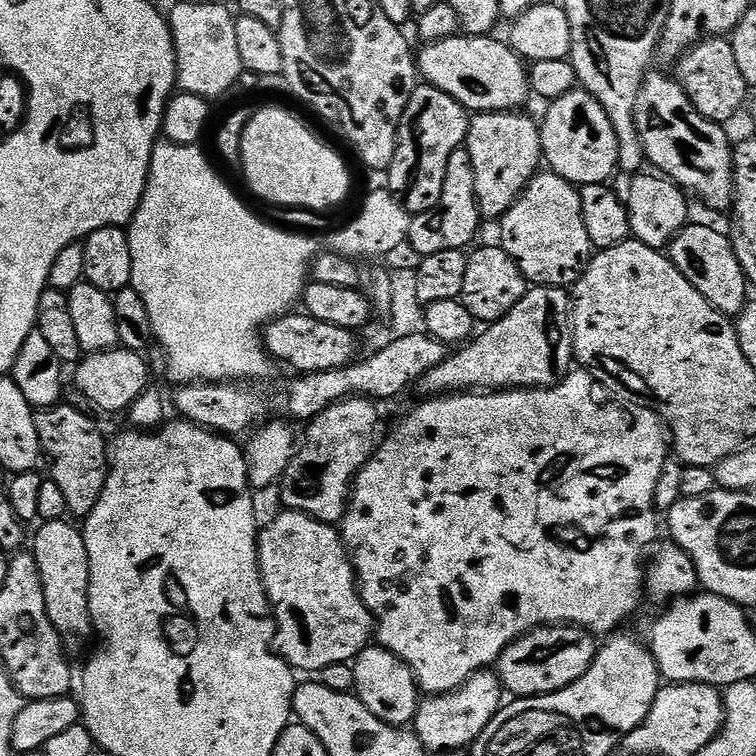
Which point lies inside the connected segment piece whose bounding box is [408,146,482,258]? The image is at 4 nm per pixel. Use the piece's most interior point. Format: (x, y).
(451, 225)

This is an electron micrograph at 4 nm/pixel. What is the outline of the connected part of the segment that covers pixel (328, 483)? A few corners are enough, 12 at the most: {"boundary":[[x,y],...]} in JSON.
{"boundary":[[340,400],[307,421],[285,509],[339,525],[380,412]]}

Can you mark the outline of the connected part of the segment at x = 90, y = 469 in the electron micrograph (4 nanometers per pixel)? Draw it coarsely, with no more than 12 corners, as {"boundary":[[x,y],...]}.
{"boundary":[[61,402],[36,412],[41,453],[68,516],[90,515],[108,442]]}

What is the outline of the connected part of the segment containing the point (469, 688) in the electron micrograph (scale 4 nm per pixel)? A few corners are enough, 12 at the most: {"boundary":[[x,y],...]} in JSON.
{"boundary":[[495,671],[421,699],[416,737],[429,754],[475,744],[506,692]]}

